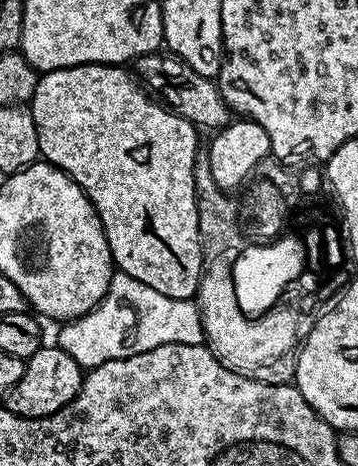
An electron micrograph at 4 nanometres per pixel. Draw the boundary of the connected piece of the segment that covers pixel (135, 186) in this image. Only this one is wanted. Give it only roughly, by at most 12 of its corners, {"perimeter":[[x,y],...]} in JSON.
{"perimeter":[[122,65],[28,104],[121,274],[194,299],[200,131]]}

